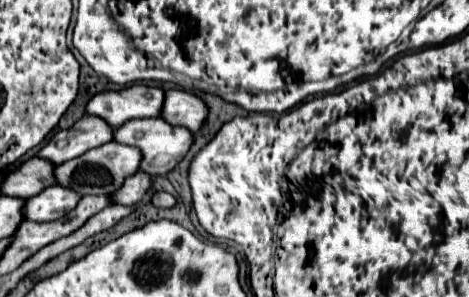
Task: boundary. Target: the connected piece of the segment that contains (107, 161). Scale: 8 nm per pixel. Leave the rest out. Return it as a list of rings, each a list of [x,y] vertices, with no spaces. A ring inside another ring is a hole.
[[[108,142],[100,148],[88,150],[86,154],[82,154],[74,160],[58,164],[56,178],[58,178],[58,184],[70,186],[76,192],[80,192],[82,196],[86,196],[86,194],[114,194],[124,184],[124,180],[128,176],[132,176],[140,170],[140,162],[142,162],[142,154],[134,146],[124,146],[120,142]]]

